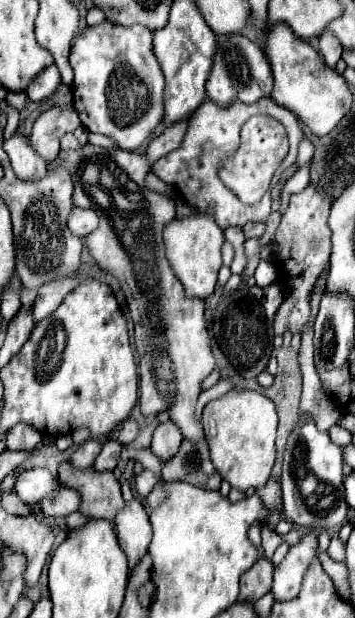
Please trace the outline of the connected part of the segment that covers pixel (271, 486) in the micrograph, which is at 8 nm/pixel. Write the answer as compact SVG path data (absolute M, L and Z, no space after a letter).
M269 481L265 487L257 489L257 495L261 495L261 499L263 499L267 509L273 509L273 505L277 507L279 501L281 501L281 491L277 491L277 483L275 481Z

